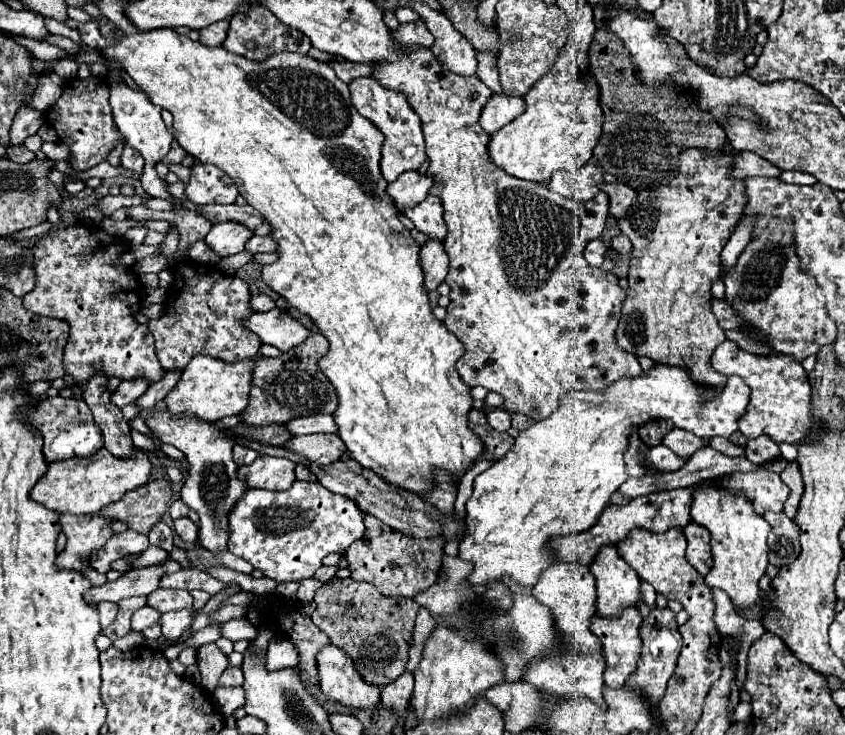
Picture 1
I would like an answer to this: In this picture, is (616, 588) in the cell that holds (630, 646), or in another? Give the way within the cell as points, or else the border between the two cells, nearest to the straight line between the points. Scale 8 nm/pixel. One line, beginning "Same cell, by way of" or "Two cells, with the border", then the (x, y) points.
Two cells, with the border (597, 614), (603, 616), (619, 615), (624, 609), (626, 609), (626, 607), (629, 607), (630, 605), (636, 606)

